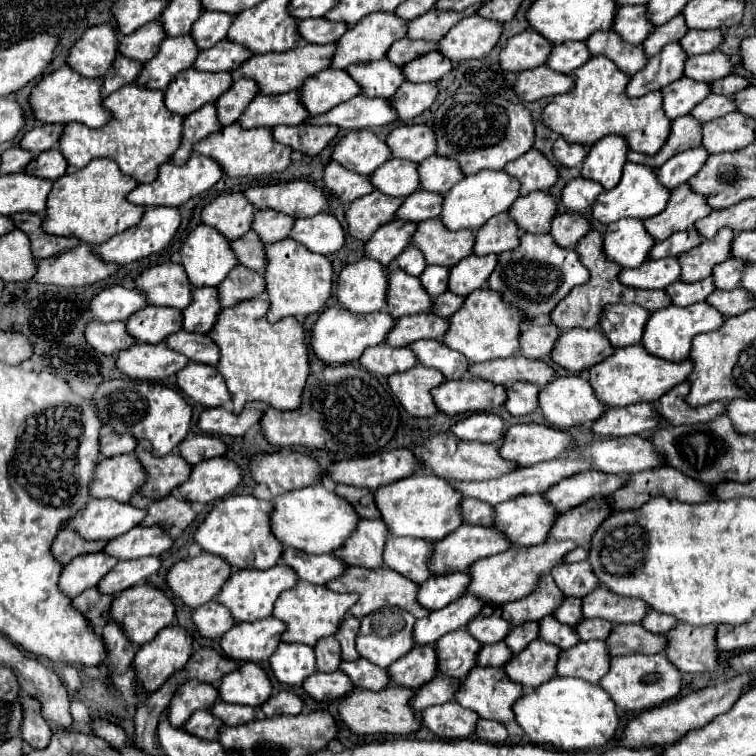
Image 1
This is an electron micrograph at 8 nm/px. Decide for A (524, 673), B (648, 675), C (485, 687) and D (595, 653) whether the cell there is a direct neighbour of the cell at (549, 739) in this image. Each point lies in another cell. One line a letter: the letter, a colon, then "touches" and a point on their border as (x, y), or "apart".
A: touches (541, 684)
B: touches (610, 696)
C: touches (514, 705)
D: touches (578, 678)

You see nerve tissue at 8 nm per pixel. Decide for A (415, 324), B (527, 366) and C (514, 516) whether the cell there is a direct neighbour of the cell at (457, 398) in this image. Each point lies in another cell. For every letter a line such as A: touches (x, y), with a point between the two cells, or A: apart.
A: apart
B: touches (490, 381)
C: apart

